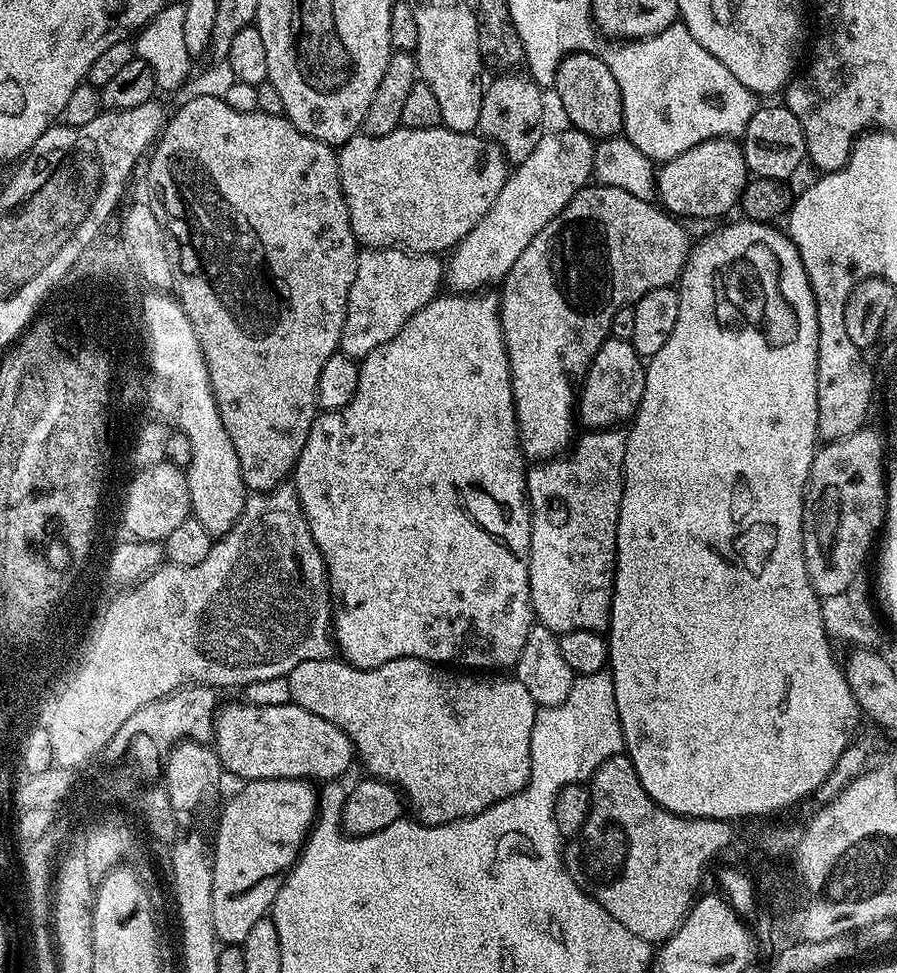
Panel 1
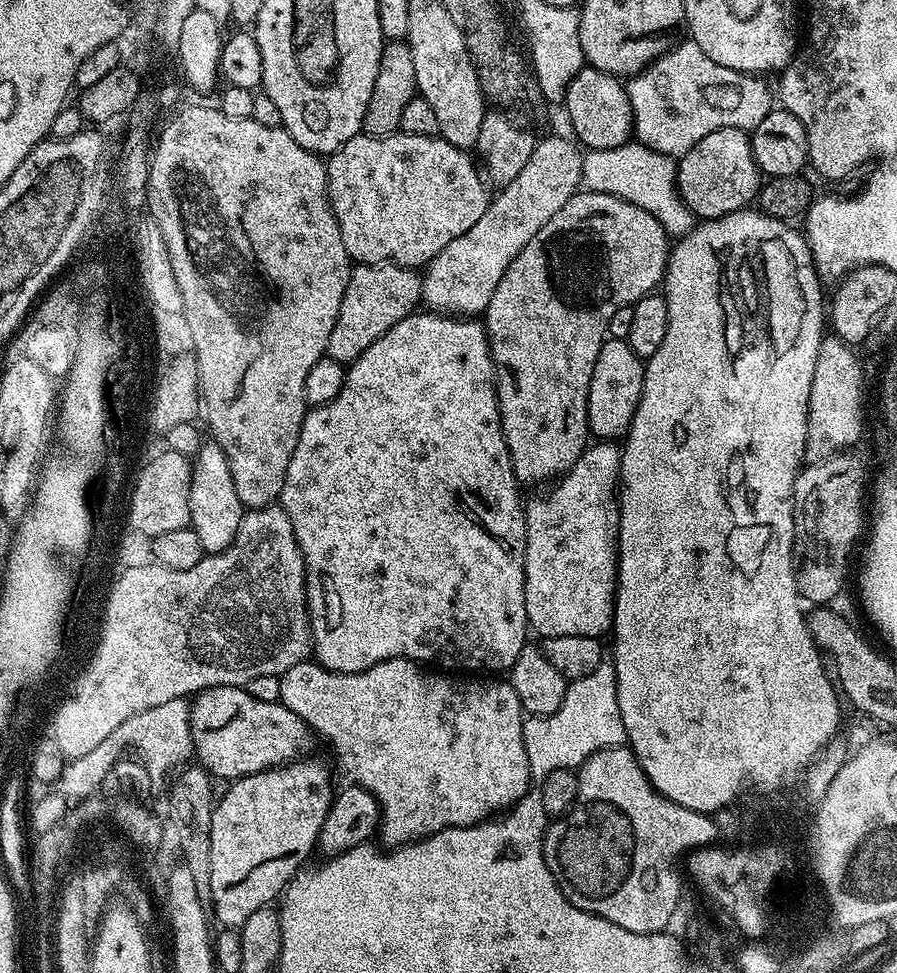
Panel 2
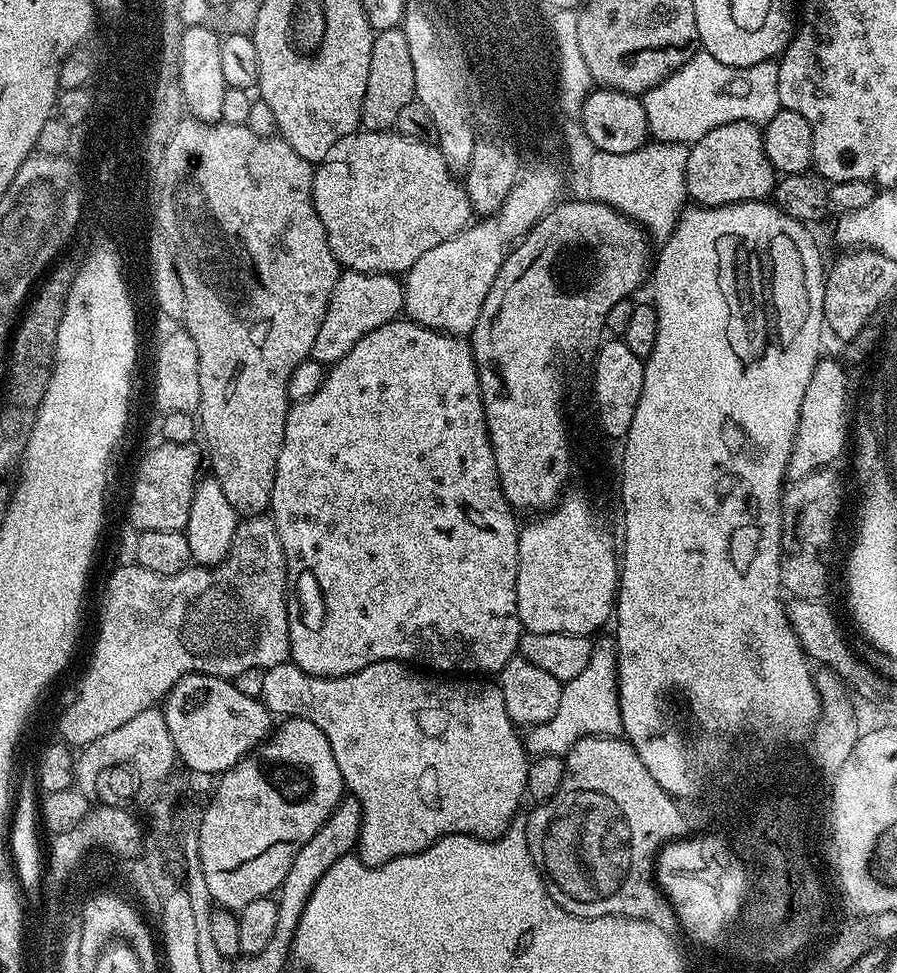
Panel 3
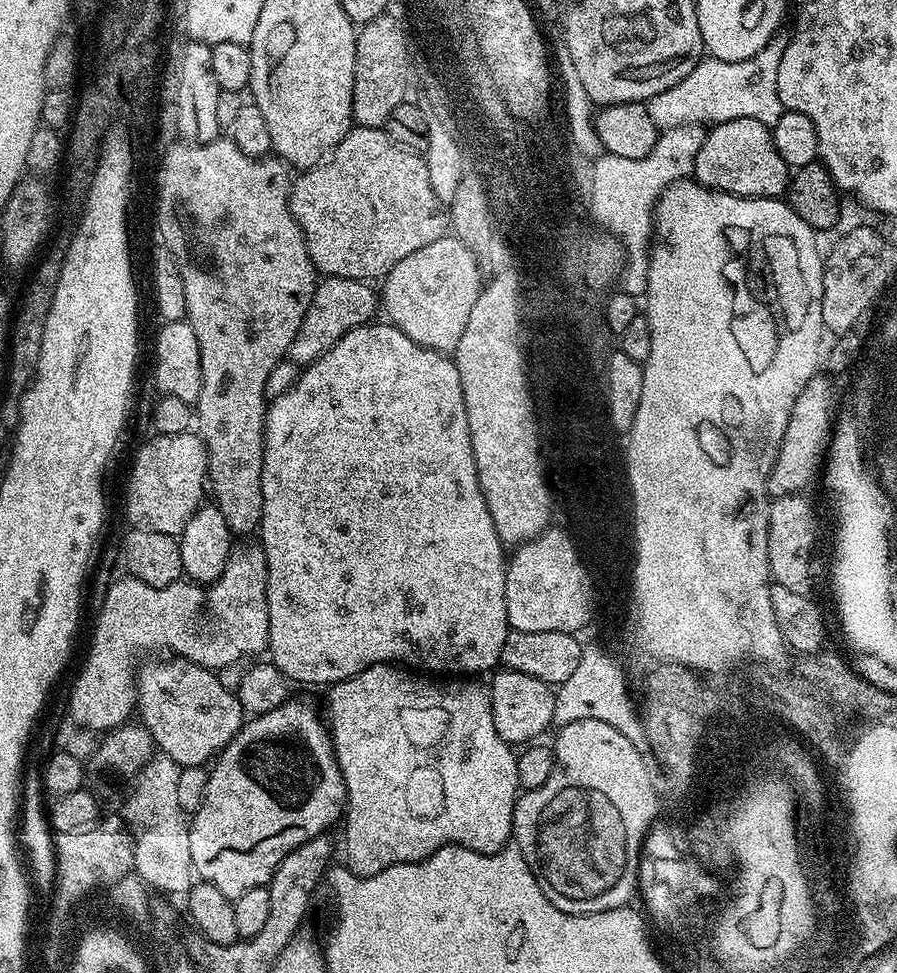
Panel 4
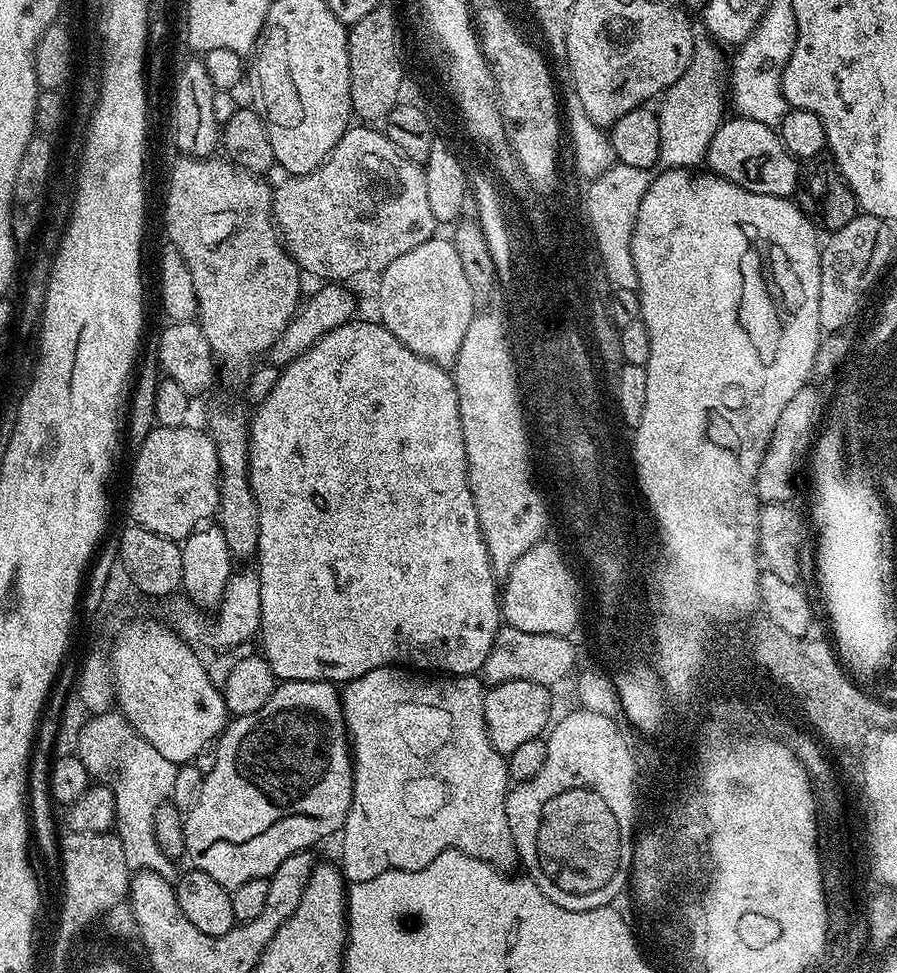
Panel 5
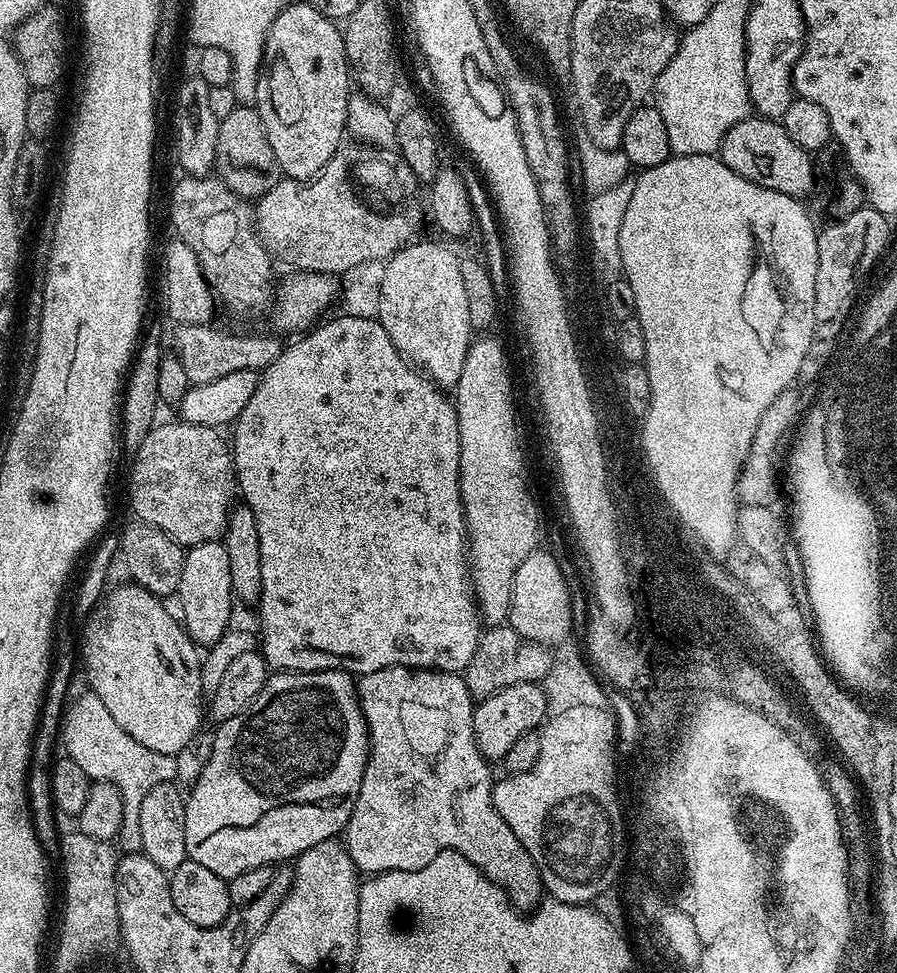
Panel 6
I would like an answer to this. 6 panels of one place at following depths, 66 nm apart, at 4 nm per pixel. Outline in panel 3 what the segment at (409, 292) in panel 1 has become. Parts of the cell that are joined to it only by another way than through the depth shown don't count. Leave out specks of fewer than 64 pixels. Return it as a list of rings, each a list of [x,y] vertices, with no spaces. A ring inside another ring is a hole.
[[[341,271],[338,282],[330,294],[328,303],[328,313],[324,316],[322,326],[318,330],[318,338],[314,338],[311,359],[318,361],[319,364],[331,366],[338,363],[366,334],[386,326],[390,321],[397,319],[404,310],[404,285],[395,275],[381,274],[378,272],[349,272]]]

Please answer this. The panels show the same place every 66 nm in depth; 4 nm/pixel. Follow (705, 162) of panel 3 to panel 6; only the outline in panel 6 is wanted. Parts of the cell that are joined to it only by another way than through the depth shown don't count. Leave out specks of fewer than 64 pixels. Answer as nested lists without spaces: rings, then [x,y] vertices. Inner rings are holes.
[[[753,114],[738,122],[724,135],[718,155],[734,174],[742,174],[750,182],[763,188],[778,190],[787,196],[804,198],[818,181],[818,168],[813,153],[807,152],[790,134],[786,134],[783,123]]]

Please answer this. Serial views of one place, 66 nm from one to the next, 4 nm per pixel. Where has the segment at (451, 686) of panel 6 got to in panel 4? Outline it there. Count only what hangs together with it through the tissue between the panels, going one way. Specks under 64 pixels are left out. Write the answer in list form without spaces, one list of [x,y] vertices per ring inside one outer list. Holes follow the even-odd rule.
[[[395,663],[375,664],[362,674],[354,674],[354,678],[346,678],[342,682],[331,685],[328,692],[328,712],[326,723],[332,734],[332,748],[336,751],[338,766],[342,770],[344,785],[348,791],[344,824],[344,852],[348,855],[347,867],[358,876],[373,876],[386,870],[391,864],[409,864],[425,860],[439,848],[447,844],[457,844],[482,854],[494,854],[509,847],[512,840],[512,815],[520,783],[518,782],[517,753],[513,745],[508,744],[494,728],[494,710],[492,709],[492,693],[487,687],[475,684],[472,678],[429,678],[412,670],[405,670]]]

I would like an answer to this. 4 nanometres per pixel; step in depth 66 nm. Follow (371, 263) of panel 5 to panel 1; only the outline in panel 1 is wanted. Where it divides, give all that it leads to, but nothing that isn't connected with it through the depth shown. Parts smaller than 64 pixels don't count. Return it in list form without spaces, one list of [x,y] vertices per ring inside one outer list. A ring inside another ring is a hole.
[[[401,126],[385,136],[357,134],[350,137],[344,144],[339,145],[336,161],[338,162],[342,194],[350,214],[350,226],[354,230],[357,241],[364,248],[399,246],[417,254],[421,252],[444,254],[455,248],[462,238],[466,238],[466,234],[470,234],[470,230],[474,230],[474,226],[478,226],[478,222],[482,222],[486,210],[490,210],[490,206],[494,206],[494,198],[498,198],[498,190],[502,190],[502,186],[508,181],[508,173],[510,171],[508,157],[505,156],[504,151],[494,141],[476,132],[455,132],[443,126],[438,128],[405,128]]]

